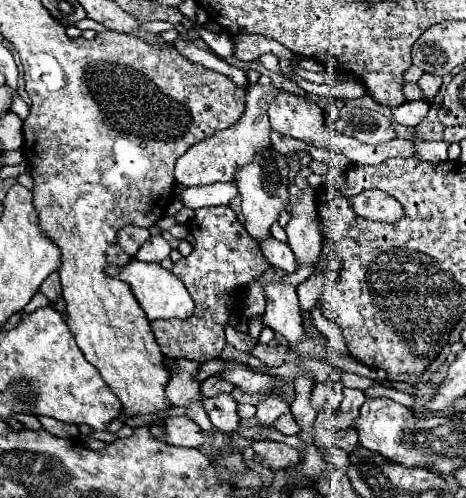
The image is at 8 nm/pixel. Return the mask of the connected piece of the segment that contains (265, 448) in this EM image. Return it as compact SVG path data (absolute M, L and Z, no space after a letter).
M254 440L252 448L254 448L256 454L260 454L264 458L262 464L270 470L284 470L284 468L290 468L298 462L298 450L290 448L282 442Z

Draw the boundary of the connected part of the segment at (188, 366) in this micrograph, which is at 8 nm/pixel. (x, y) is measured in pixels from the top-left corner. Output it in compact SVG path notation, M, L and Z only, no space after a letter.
M172 360L172 378L166 388L168 402L172 406L188 406L200 400L200 382L194 380L198 370L200 370L198 362Z

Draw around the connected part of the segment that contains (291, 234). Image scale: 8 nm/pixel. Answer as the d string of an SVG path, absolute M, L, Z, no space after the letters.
M302 190L300 202L292 210L292 220L286 226L288 246L292 248L298 264L314 268L322 254L322 238L316 224L314 190Z

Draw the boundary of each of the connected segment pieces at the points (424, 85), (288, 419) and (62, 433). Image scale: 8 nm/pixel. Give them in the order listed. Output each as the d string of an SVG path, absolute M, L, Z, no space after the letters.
M424 74L418 84L420 84L422 92L424 92L424 98L430 100L430 98L434 98L438 94L438 90L442 86L442 78L440 76L434 76L434 74Z
M290 412L278 416L272 426L274 426L278 432L282 432L282 434L298 434L298 430L300 430L298 424L294 422L294 416L292 416Z
M38 416L42 428L54 436L60 436L60 438L76 438L80 436L78 428L72 426L72 424L64 424L64 422L58 422L58 420L52 420L48 416Z

